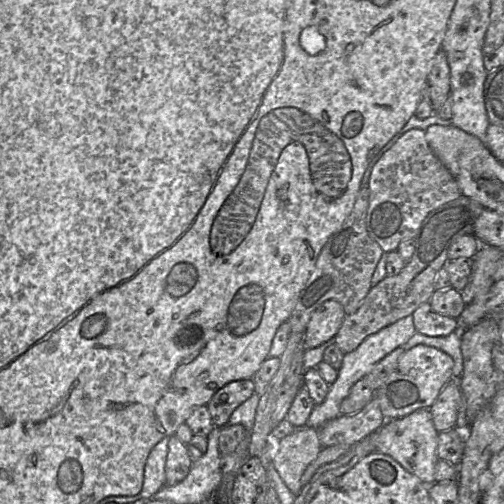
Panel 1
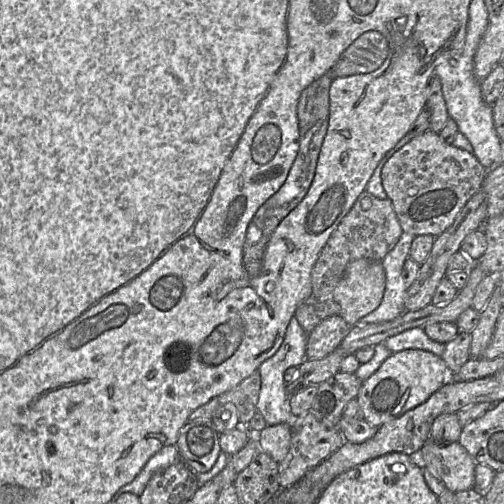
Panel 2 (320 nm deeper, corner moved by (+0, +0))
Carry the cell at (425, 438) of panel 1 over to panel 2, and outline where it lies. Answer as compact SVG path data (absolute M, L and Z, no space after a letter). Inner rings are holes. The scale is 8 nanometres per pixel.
M427 441L419 451L419 462L422 471L426 467L453 493L474 487L476 461L458 442L436 444Z

